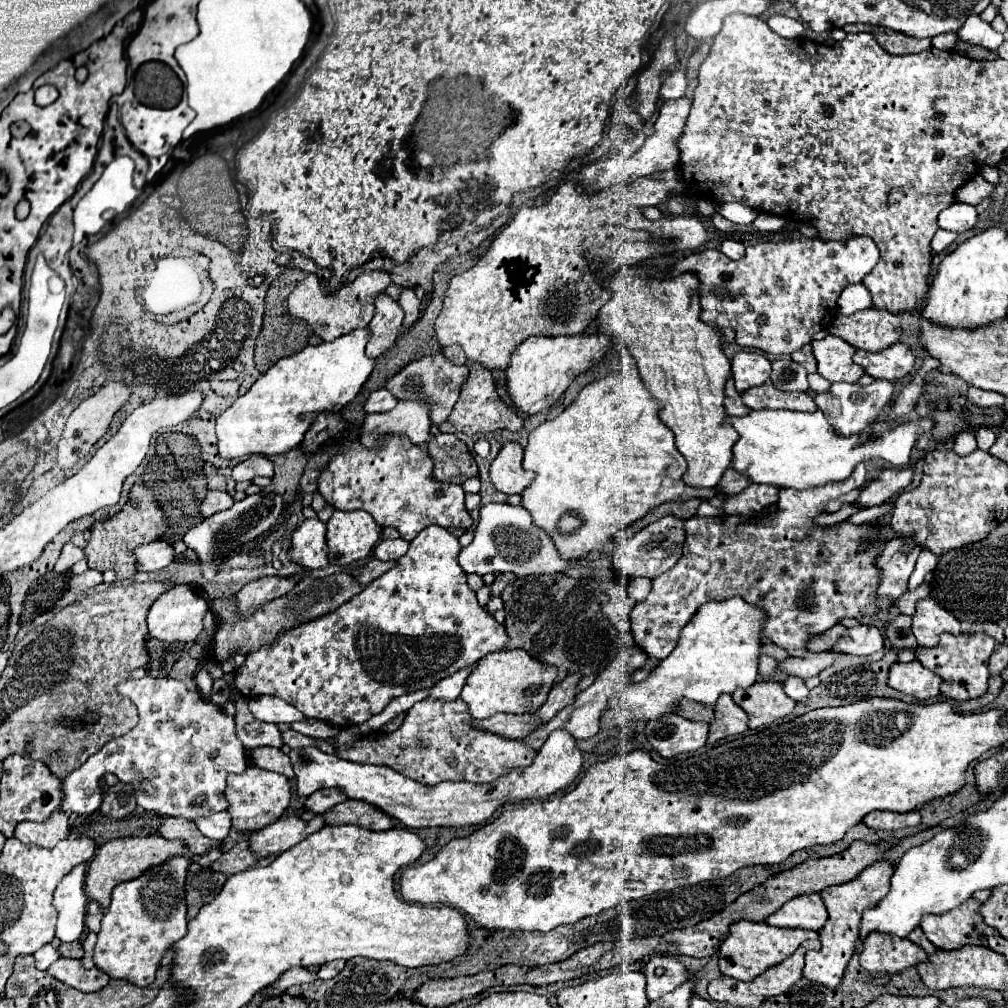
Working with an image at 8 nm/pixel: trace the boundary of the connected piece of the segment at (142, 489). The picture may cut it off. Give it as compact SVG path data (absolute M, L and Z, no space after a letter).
M136 482L130 490L130 498L124 504L124 508L118 514L114 514L112 518L96 522L92 526L92 538L88 540L88 546L84 550L86 558L88 558L88 566L98 572L114 570L118 580L128 580L136 574L132 550L140 544L158 540L162 536L162 532L164 532L164 514L152 496L152 488L146 488L144 484Z

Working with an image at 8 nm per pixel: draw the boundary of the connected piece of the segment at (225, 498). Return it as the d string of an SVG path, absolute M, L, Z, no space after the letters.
M208 490L204 502L200 504L200 512L204 518L210 517L220 510L228 510L234 504L232 496L228 492L216 492L216 490Z

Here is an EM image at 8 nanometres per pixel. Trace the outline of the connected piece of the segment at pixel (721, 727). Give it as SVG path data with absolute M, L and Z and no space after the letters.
M720 694L720 700L714 706L714 720L710 722L708 744L714 744L726 736L740 736L746 730L748 730L746 712L738 704L734 704L730 694Z

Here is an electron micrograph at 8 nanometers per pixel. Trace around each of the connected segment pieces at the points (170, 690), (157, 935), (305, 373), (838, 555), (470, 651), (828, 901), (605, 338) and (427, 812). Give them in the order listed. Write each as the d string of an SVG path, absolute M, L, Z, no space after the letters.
M144 676L140 680L128 680L124 684L118 684L118 694L128 696L136 704L140 712L140 722L126 736L120 736L104 744L100 752L90 756L86 764L82 764L78 770L70 772L62 780L64 784L62 786L64 788L62 810L68 814L70 812L84 814L84 816L94 814L96 808L100 806L98 780L108 772L120 776L124 784L132 784L138 806L144 808L146 812L156 812L158 816L198 820L214 812L226 810L228 808L228 800L224 796L226 776L230 772L244 772L248 766L244 746L236 736L234 718L224 714L222 708L218 708L214 702L202 698L198 692L188 690L180 680L174 680L174 678Z
M178 856L162 866L170 866L170 870L152 868L152 872L116 886L94 948L96 968L106 972L110 978L122 978L140 988L152 984L164 952L186 934L184 880L190 860L186 856Z
M358 328L354 332L338 336L332 342L306 346L302 352L278 360L266 374L262 374L252 384L252 388L244 396L240 396L222 416L218 416L216 436L218 436L220 456L222 458L248 458L252 454L270 456L270 454L282 454L282 452L288 452L290 448L296 448L318 414L342 410L348 402L354 400L362 384L372 374L376 362L364 354L368 336L370 336L368 328Z
M860 463L850 477L842 482L827 483L806 490L784 488L780 492L776 512L760 524L738 520L738 516L694 516L686 520L686 542L682 558L674 568L652 580L650 594L632 610L632 634L636 646L648 658L664 660L676 648L682 628L692 620L702 604L712 600L726 600L732 596L740 596L748 604L764 608L764 636L792 656L806 654L806 640L832 628L840 618L860 618L876 614L876 584L880 582L880 572L876 572L876 548L880 548L880 542L868 542L874 530L866 524L854 526L848 522L840 522L822 530L812 522L818 514L824 512L826 502L862 487L866 482L866 473L864 463Z
M442 526L424 528L410 542L410 550L398 560L398 566L370 582L350 602L318 620L280 634L272 644L248 654L246 662L234 672L236 688L246 698L262 694L282 696L282 700L296 706L304 716L344 728L380 714L402 694L432 688L444 676L478 662L486 654L500 652L508 634L502 624L480 608L474 590L466 584L466 574L458 564L460 548L458 538Z
M880 858L872 866L866 866L854 880L838 886L824 888L820 892L822 902L828 910L828 922L824 928L818 932L822 948L818 952L808 952L806 954L806 966L804 966L804 978L824 984L828 988L836 988L844 976L844 970L854 954L854 946L858 942L858 926L860 926L860 916L866 908L872 908L878 904L886 892L890 890L890 878L894 874L894 866L886 860Z
M608 334L528 338L512 354L510 366L506 370L508 392L514 400L514 404L526 414L536 414L540 410L548 410L566 392L566 388L572 384L572 380L576 376L584 374L586 370L590 370L596 362L600 362L610 348L612 348L612 338Z
M556 730L548 736L548 740L538 750L538 756L528 768L516 768L500 776L494 784L440 782L438 786L422 786L420 782L408 780L392 768L340 760L336 754L326 754L314 746L292 750L290 760L296 774L298 796L306 798L320 788L338 788L348 798L364 800L380 808L390 818L400 820L406 828L468 828L474 824L484 824L496 812L496 808L508 802L548 798L568 788L582 770L582 754L576 748L576 742L564 730Z

